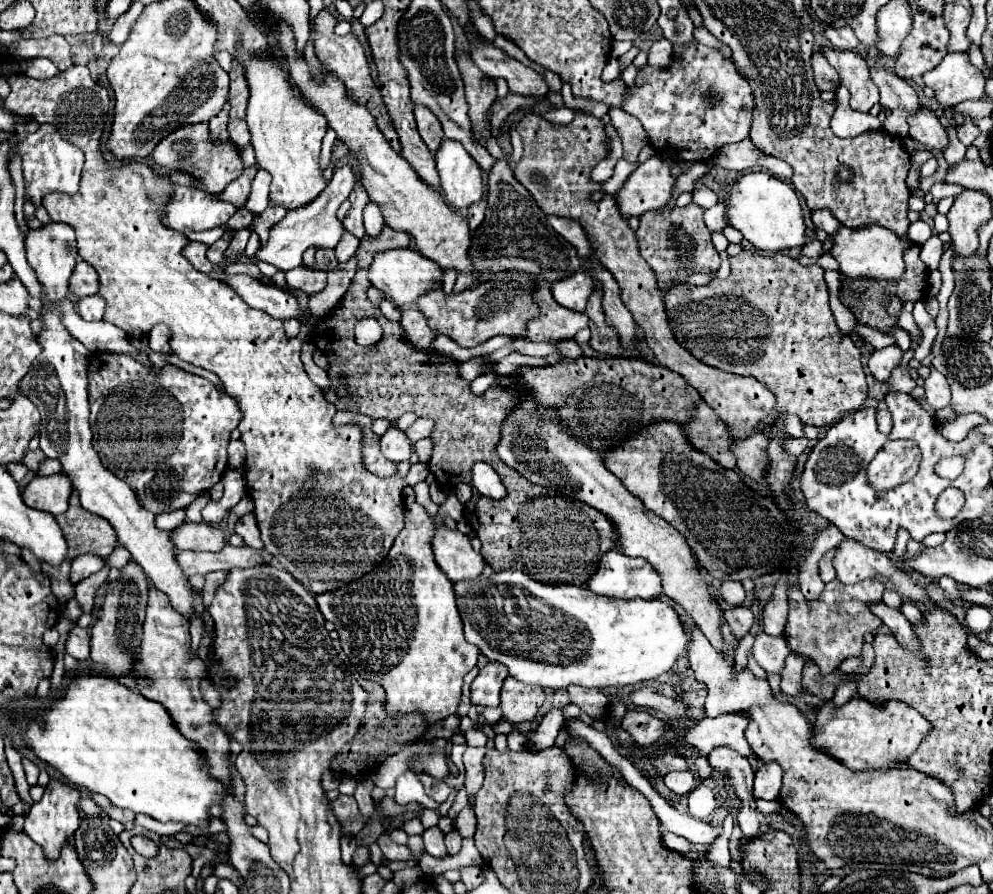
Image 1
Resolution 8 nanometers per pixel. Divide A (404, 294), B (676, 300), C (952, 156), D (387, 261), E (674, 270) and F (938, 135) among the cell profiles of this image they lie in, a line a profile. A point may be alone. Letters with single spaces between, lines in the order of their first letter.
A D
B
C
E
F

